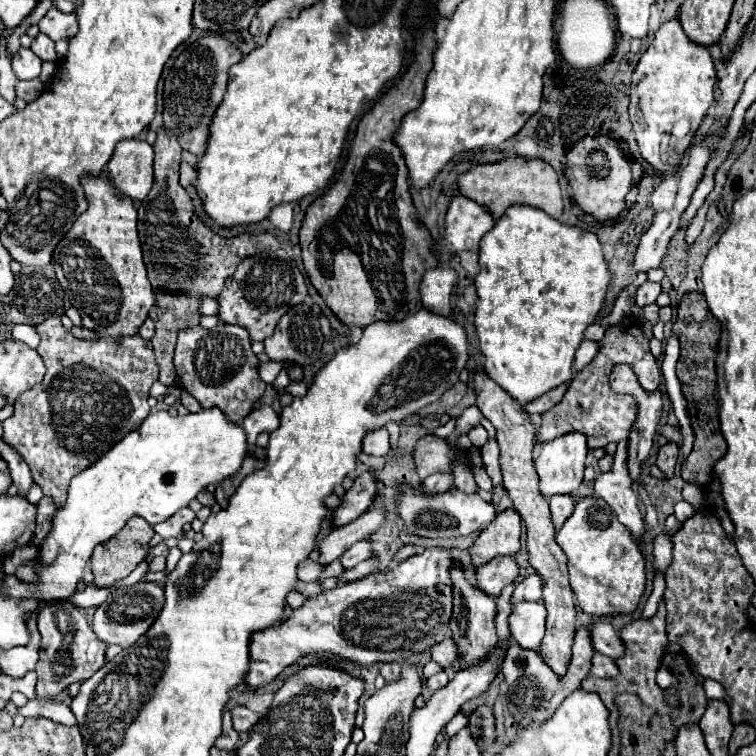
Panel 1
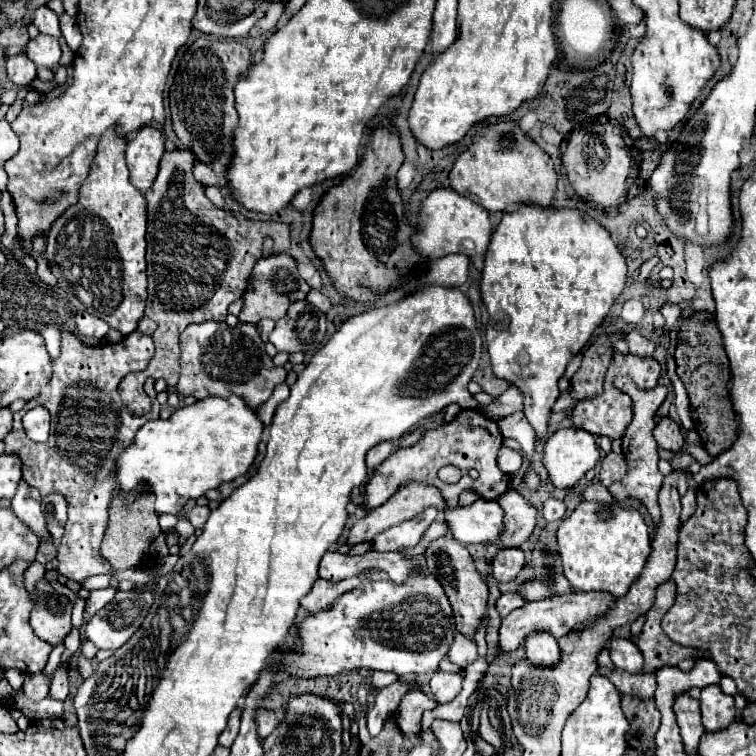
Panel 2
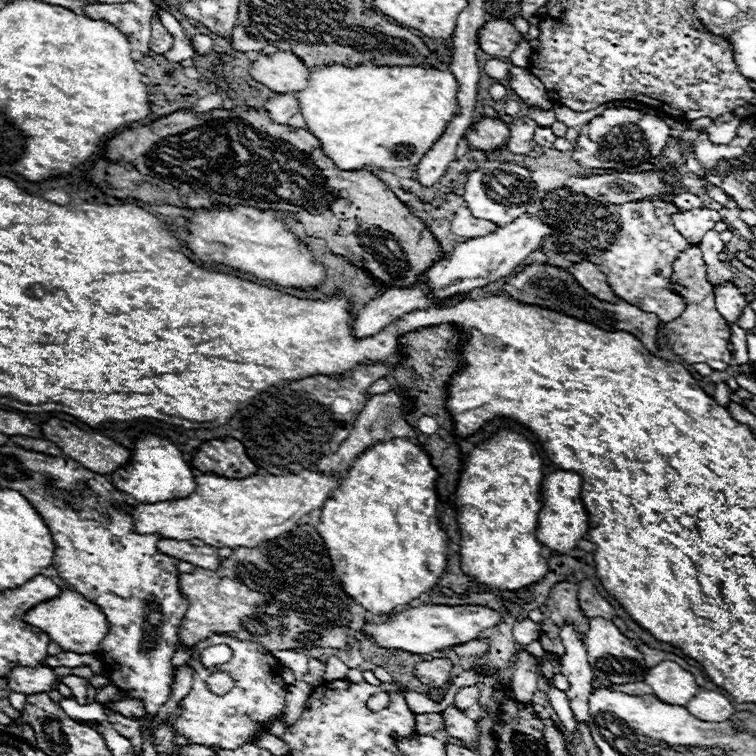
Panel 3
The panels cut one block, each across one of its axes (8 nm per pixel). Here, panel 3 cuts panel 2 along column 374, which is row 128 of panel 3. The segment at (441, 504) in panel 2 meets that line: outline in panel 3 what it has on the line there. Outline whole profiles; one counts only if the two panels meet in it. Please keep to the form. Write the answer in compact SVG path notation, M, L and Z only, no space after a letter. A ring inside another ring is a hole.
M528 116L516 118L512 124L508 124L510 130L510 138L506 142L506 148L514 154L526 154L530 152L536 142L534 142L534 132L536 132L538 124L534 120L530 120Z

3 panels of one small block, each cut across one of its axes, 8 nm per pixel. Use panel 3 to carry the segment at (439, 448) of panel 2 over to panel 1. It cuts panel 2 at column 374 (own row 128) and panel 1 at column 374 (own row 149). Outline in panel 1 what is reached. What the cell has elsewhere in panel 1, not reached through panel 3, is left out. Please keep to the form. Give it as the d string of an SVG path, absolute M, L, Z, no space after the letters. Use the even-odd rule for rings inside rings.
M368 470L362 476L356 478L354 486L346 492L342 506L334 512L334 524L344 526L348 522L354 522L358 516L362 516L374 502L378 490L378 480L374 478L374 472Z

